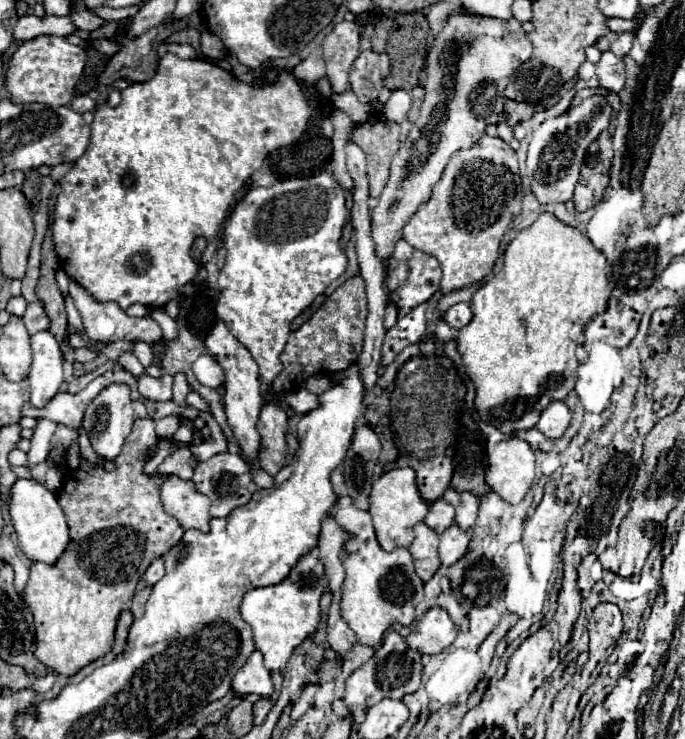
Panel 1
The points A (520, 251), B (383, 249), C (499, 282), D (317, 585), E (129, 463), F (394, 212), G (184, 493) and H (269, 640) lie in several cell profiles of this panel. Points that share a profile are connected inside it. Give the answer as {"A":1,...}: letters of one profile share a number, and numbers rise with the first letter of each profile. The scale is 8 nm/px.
{"A":1,"B":2,"C":1,"D":3,"E":4,"F":2,"G":5,"H":3}

